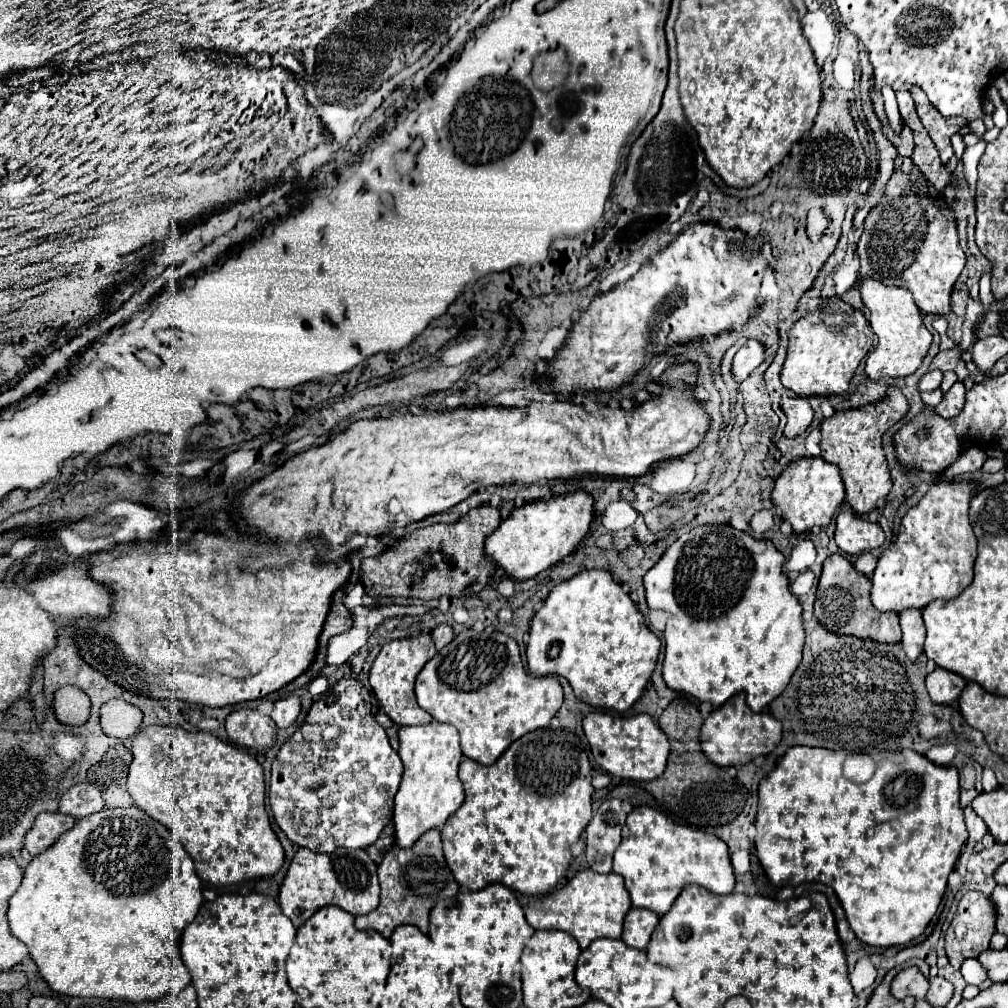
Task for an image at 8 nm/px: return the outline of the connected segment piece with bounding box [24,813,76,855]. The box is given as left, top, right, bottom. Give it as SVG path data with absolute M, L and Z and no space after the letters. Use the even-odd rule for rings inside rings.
M40 813L34 821L34 827L26 833L26 843L24 849L30 855L40 855L42 851L46 851L50 845L56 843L56 839L72 829L76 823L74 817L70 815L62 815L62 813Z

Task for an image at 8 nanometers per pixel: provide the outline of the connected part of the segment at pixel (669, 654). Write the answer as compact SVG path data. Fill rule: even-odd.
M702 525L694 527L692 531L684 533L680 539L676 539L662 559L644 575L644 587L646 587L646 601L650 609L660 609L668 615L668 623L664 629L666 639L666 653L664 653L664 681L670 689L688 693L696 697L698 701L710 701L714 707L720 707L724 701L728 701L734 693L744 691L750 709L762 711L768 703L772 703L788 685L790 677L794 675L794 669L798 667L802 659L802 645L804 645L804 627L802 627L802 605L796 595L788 589L788 577L782 573L784 555L774 547L770 539L754 539L746 531L736 531L730 525Z

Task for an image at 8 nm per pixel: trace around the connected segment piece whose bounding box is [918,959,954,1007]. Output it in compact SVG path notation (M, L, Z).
M922 959L918 961L918 967L920 967L920 971L924 971L924 975L930 981L930 989L928 989L928 1001L930 1001L930 1005L944 1007L952 999L952 995L954 995L954 985L950 981L942 979L942 977L930 977L928 975L928 965Z

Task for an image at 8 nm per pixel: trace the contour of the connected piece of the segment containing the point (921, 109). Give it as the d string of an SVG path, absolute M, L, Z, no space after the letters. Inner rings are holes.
M914 87L912 91L912 97L916 101L916 113L924 125L924 129L928 131L928 135L932 137L936 149L940 151L940 159L944 163L950 161L950 157L954 155L952 151L952 143L950 143L950 137L954 133L958 133L964 125L968 125L968 121L964 117L942 117L928 101L928 97L922 93L922 89Z

